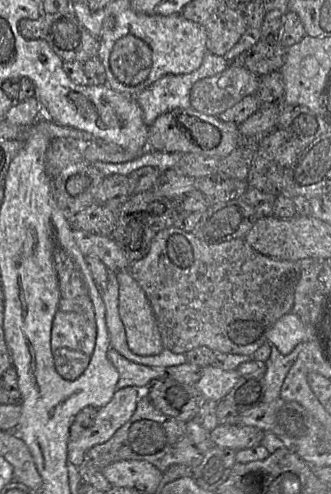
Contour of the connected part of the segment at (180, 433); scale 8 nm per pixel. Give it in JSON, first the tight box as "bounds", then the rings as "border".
{"bounds":[85,395,203,472],"border":[[[143,395],[131,418],[107,442],[86,452],[85,465],[101,470],[114,462],[135,460],[149,462],[164,472],[176,464],[195,468],[201,464],[203,456],[187,433],[187,423],[163,414]]]}

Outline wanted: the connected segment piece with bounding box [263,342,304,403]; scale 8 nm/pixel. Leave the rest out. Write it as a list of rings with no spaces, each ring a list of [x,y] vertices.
[[[301,342],[289,354],[284,355],[275,346],[271,347],[270,357],[265,362],[267,370],[263,376],[265,381],[264,402],[270,403],[281,398],[281,387],[285,377],[303,349],[304,342]]]

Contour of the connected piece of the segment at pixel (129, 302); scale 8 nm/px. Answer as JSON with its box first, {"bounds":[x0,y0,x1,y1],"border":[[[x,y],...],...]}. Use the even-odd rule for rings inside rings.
{"bounds":[118,270,163,356],"border":[[[129,270],[119,271],[118,310],[129,349],[140,356],[160,354],[163,342],[151,304]]]}

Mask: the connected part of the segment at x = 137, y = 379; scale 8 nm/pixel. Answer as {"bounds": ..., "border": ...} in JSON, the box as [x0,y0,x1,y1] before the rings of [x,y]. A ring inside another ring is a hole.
{"bounds":[107,348,166,390],"border":[[[112,348],[108,350],[107,356],[119,373],[117,390],[130,386],[145,389],[152,381],[166,377],[166,369],[137,364]]]}

